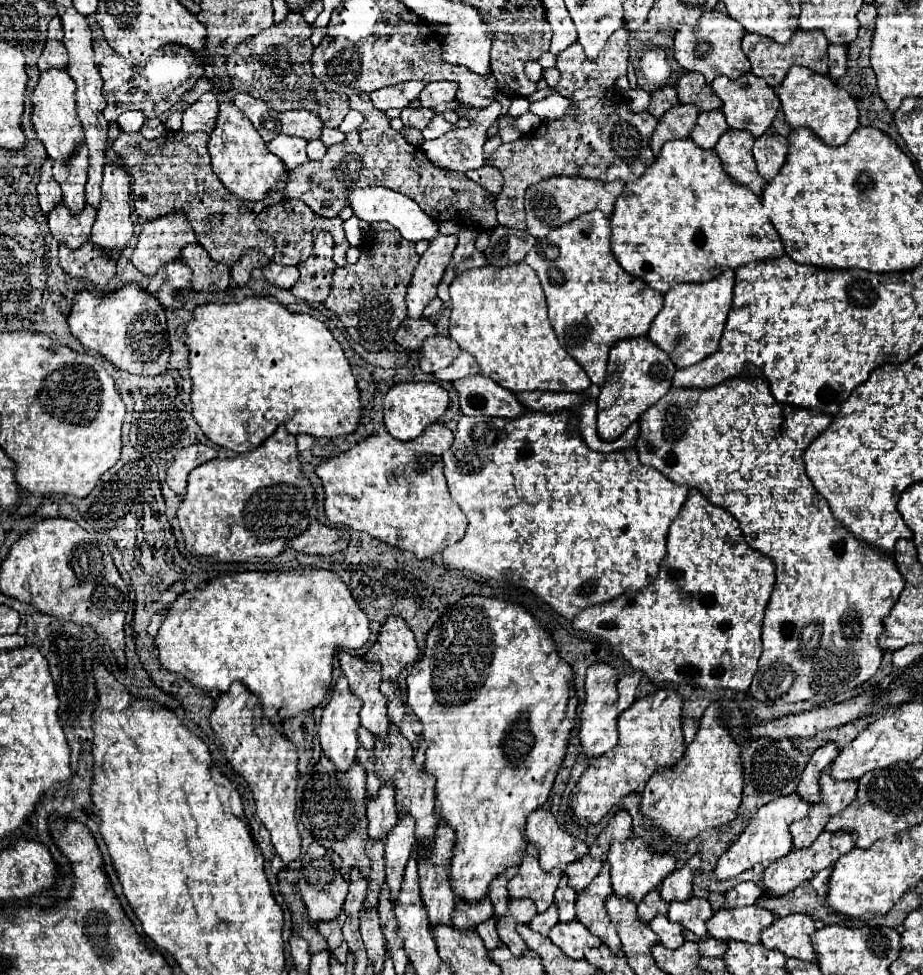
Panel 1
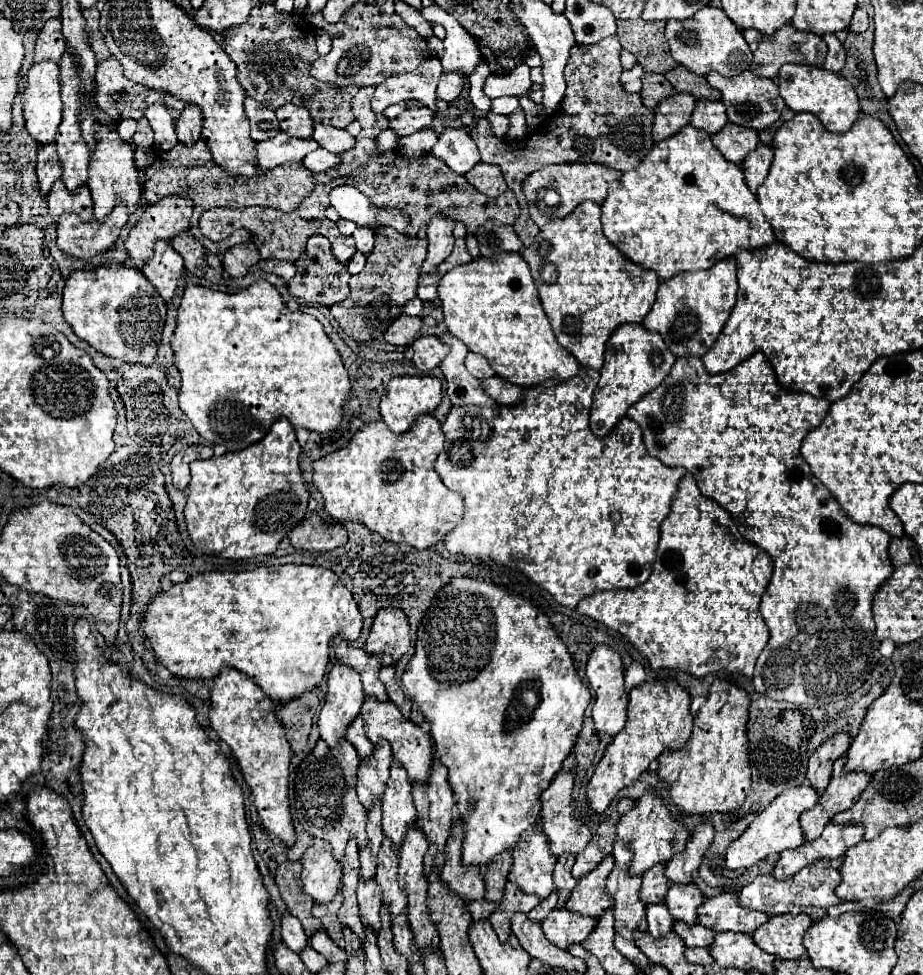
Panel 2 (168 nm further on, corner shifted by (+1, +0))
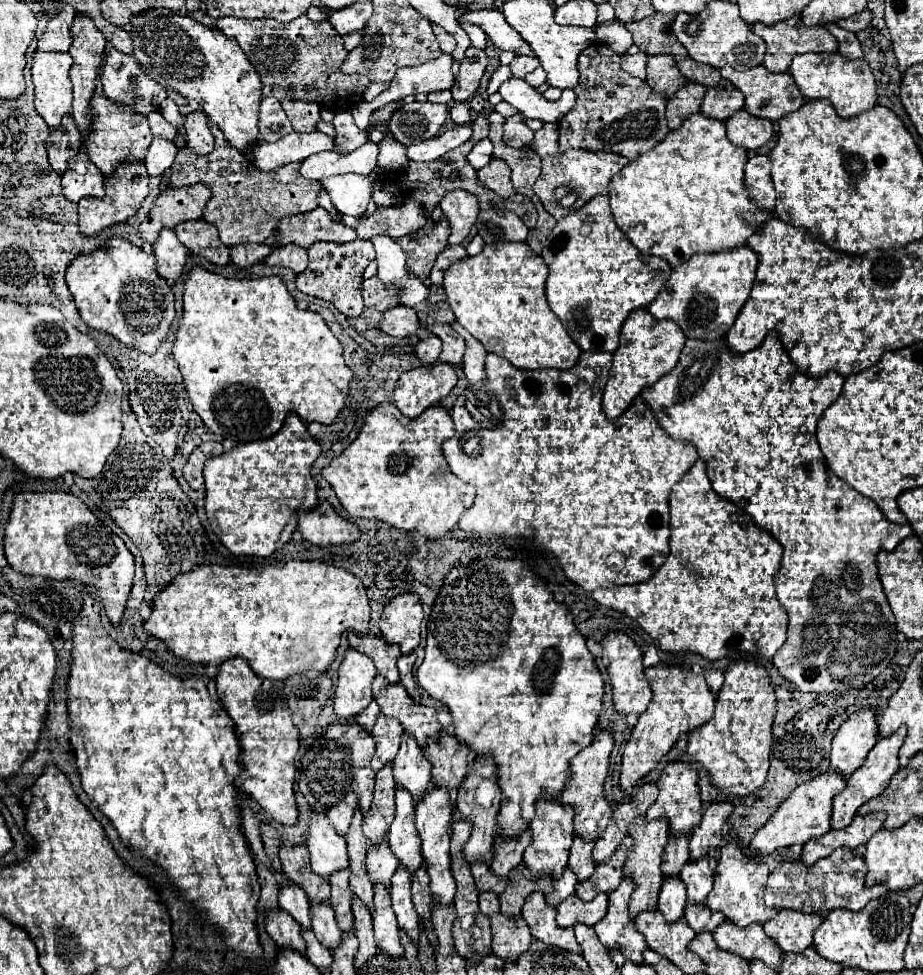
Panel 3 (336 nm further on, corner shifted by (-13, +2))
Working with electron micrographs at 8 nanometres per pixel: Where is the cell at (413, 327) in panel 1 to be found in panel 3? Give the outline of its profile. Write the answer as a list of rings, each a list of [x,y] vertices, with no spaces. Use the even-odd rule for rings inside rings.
[[[404,305],[392,307],[390,311],[386,311],[386,313],[382,315],[380,329],[382,329],[384,333],[388,333],[388,335],[394,335],[394,337],[414,335],[416,329],[418,329],[416,311],[414,311],[412,307],[404,307]]]

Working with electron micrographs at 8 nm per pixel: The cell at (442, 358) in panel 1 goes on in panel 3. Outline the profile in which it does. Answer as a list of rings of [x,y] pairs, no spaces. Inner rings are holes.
[[[430,335],[428,339],[420,339],[414,347],[414,353],[416,357],[424,363],[424,365],[432,365],[438,361],[438,355],[442,351],[442,343],[436,335]]]

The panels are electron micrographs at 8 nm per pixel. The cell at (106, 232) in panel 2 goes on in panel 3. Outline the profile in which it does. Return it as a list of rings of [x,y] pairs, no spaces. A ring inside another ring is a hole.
[[[124,163],[114,171],[114,179],[104,179],[106,195],[102,199],[86,197],[80,199],[78,211],[80,211],[80,233],[86,237],[94,237],[102,229],[108,229],[112,225],[128,221],[142,205],[144,197],[148,195],[148,173],[144,163]]]

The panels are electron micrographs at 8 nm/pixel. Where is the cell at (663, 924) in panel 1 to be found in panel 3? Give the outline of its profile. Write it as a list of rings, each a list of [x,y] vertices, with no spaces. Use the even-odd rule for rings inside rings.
[[[664,879],[662,883],[662,891],[658,897],[658,909],[664,913],[666,921],[678,921],[684,913],[684,905],[686,905],[686,885],[682,883],[682,879]]]

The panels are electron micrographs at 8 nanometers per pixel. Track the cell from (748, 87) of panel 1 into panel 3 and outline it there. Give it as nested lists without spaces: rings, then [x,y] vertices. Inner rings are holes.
[[[726,65],[726,67],[720,69],[720,73],[722,73],[724,79],[732,81],[744,93],[744,97],[746,97],[744,109],[754,117],[768,119],[768,121],[778,121],[782,115],[800,109],[802,103],[804,103],[804,97],[802,97],[800,89],[794,83],[790,73],[770,73],[770,71],[766,71],[764,65],[758,65],[750,71],[736,71],[730,65]]]

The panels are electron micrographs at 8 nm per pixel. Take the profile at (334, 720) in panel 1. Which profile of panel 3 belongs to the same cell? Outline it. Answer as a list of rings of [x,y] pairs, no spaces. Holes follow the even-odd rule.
[[[348,649],[338,675],[338,685],[334,693],[334,711],[342,719],[350,719],[360,713],[372,701],[372,679],[376,675],[376,667],[372,659],[356,649]]]

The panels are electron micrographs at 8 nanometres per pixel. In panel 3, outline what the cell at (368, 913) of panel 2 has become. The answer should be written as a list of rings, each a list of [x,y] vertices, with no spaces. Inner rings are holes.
[[[386,841],[378,845],[370,845],[366,853],[366,865],[368,865],[368,877],[372,883],[382,883],[390,887],[390,879],[398,867],[398,859],[394,859],[394,853],[388,849],[390,845]]]

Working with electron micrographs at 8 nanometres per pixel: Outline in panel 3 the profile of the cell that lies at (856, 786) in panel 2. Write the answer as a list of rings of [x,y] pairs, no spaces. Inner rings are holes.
[[[900,727],[894,735],[890,737],[882,737],[874,747],[872,751],[868,753],[864,765],[860,769],[856,769],[850,777],[848,777],[848,783],[844,787],[844,791],[840,791],[836,797],[834,797],[834,813],[832,813],[832,829],[844,829],[852,823],[856,811],[860,805],[864,805],[866,801],[870,801],[872,797],[878,797],[890,783],[892,775],[900,769],[900,763],[898,763],[898,751],[902,747],[906,739],[906,727]]]

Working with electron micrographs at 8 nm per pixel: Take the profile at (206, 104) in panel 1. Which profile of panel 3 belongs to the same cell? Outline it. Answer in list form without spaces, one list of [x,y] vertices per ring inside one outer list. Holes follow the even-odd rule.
[[[202,111],[190,113],[184,121],[186,147],[196,155],[208,155],[214,149],[214,137],[208,129],[208,119]]]

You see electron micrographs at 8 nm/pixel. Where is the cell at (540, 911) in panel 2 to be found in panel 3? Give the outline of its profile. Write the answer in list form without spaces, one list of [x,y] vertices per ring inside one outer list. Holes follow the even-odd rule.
[[[566,869],[562,871],[562,875],[556,875],[554,877],[554,891],[546,897],[546,903],[556,907],[560,901],[564,901],[568,895],[574,895],[574,889],[576,889],[576,883],[578,883],[578,877]]]

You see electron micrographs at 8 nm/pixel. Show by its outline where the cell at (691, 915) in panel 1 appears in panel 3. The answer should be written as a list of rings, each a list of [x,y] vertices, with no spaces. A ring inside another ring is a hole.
[[[708,855],[706,859],[698,859],[698,863],[686,863],[682,867],[680,879],[688,887],[688,901],[690,903],[706,903],[706,895],[712,891],[712,879],[714,871],[708,867]]]

